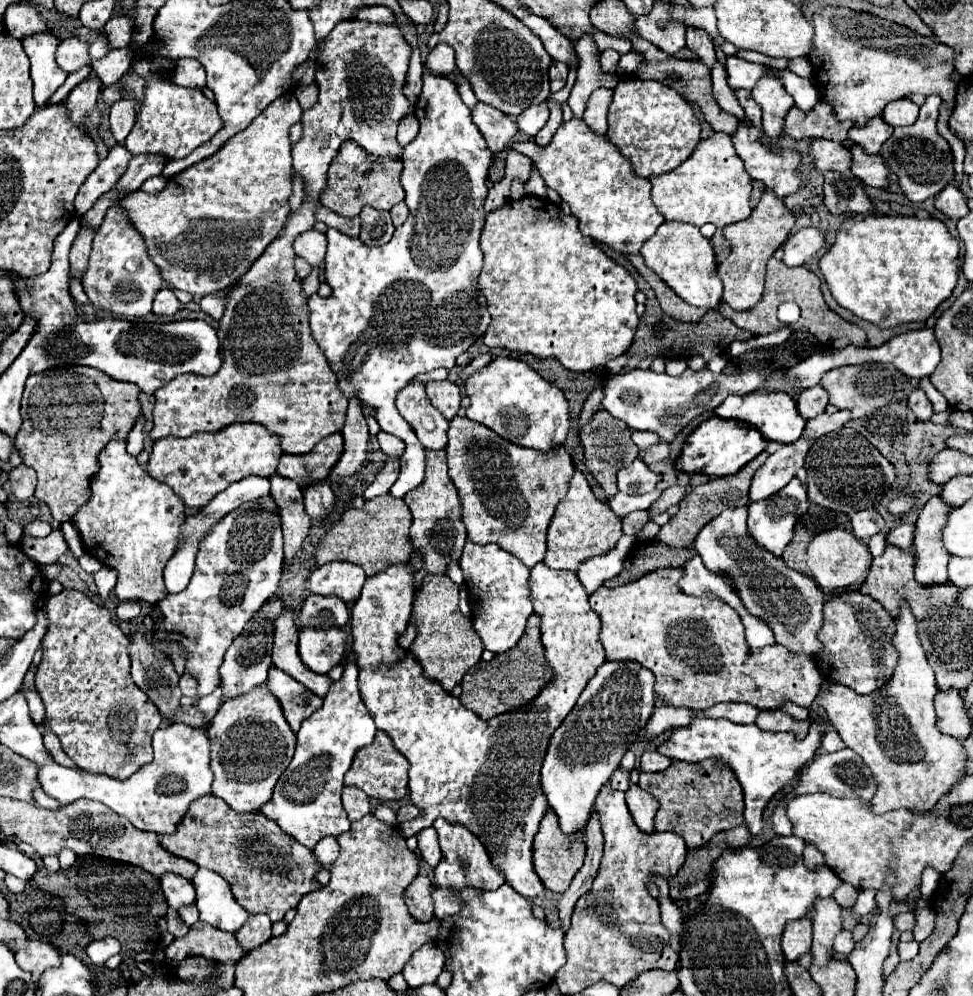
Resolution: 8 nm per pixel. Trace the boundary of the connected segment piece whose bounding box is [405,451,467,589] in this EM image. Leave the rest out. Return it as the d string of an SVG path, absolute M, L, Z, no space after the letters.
M427 451L427 475L423 485L419 485L415 491L405 495L405 503L413 515L413 525L409 531L411 551L421 553L423 557L423 567L413 575L415 589L423 585L423 579L427 575L447 575L449 563L459 563L463 545L467 541L467 531L461 519L459 495L447 469L449 467L445 459L445 451Z

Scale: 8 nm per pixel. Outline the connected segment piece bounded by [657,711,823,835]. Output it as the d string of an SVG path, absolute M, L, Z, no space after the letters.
M809 713L811 727L809 735L805 739L797 739L795 733L771 733L761 731L757 725L739 725L731 723L727 719L693 719L687 727L673 729L671 737L657 747L657 751L671 761L689 761L697 763L707 757L715 757L717 761L729 765L743 791L745 791L745 825L753 835L759 835L763 831L763 811L771 797L779 793L785 785L789 785L803 765L811 763L811 759L821 749L823 741L823 727L819 723L821 713Z

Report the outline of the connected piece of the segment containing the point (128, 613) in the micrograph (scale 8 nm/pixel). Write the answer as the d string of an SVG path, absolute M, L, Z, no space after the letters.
M125 601L125 603L119 603L119 607L117 607L117 617L121 619L121 621L129 621L129 619L133 619L133 617L137 617L139 613L141 613L141 603L139 601Z

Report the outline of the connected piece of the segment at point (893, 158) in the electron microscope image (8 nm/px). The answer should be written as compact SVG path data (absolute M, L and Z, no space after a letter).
M929 95L919 111L919 117L913 125L895 129L891 139L883 145L881 157L885 159L887 167L899 177L899 185L907 199L911 201L925 201L927 197L935 197L943 191L949 183L953 183L953 155L949 143L937 135L937 117L939 117L939 95Z

